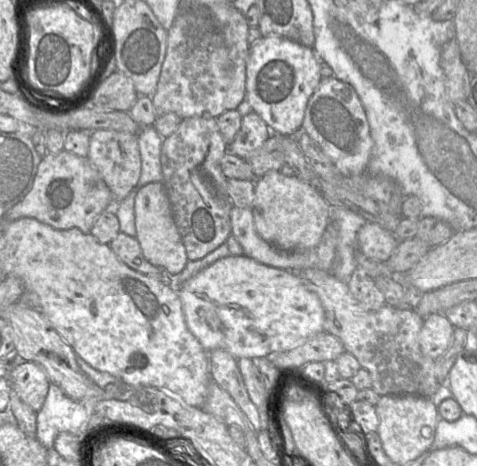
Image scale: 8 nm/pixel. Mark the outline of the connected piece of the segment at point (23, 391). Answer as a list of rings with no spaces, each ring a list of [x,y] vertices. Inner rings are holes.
[[[15,360],[8,380],[14,392],[35,413],[42,408],[50,381],[39,365],[30,361]]]

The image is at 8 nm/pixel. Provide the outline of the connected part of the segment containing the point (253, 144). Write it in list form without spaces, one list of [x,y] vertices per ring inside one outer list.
[[[254,112],[248,113],[242,117],[241,128],[233,142],[227,145],[227,153],[247,159],[272,134],[261,117]]]

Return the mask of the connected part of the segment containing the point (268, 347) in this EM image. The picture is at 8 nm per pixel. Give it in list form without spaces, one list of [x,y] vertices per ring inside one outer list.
[[[228,255],[221,258],[198,272],[195,276],[187,280],[180,288],[178,293],[181,300],[181,306],[185,322],[189,331],[196,337],[201,346],[206,351],[222,349],[235,358],[256,358],[272,357],[275,354],[281,354],[290,351],[308,341],[310,338],[324,331],[325,312],[317,295],[310,291],[296,274],[288,270],[267,266],[249,258],[245,255]]]

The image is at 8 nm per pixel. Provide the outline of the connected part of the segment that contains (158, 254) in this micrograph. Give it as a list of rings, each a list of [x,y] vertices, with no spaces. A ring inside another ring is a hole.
[[[161,182],[144,185],[135,197],[134,203],[136,239],[144,257],[152,265],[167,270],[170,275],[179,274],[188,262],[186,249],[174,222],[170,201]]]

